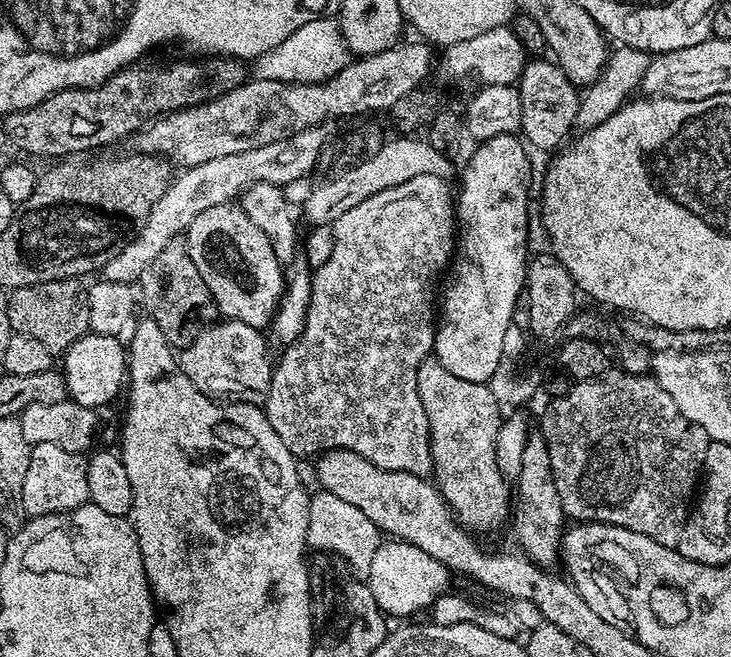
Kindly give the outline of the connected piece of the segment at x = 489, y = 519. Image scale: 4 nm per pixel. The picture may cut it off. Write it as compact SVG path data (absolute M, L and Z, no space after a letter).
M429 358L418 366L418 398L422 398L422 406L428 415L434 483L448 503L457 524L473 534L481 534L502 527L507 520L509 523L510 509L514 504L514 488L496 461L496 439L502 415L489 385L454 378L454 374L450 374L450 370L446 370L446 366L442 366L439 360Z

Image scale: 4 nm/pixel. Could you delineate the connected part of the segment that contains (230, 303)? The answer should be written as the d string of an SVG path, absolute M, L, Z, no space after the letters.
M229 202L202 210L202 214L190 222L186 245L221 317L241 320L246 326L261 330L271 325L284 299L286 268L274 254L270 238L250 222L239 203Z

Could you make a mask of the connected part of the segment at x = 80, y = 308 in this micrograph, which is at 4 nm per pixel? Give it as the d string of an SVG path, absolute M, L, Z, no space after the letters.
M76 278L11 289L8 292L8 313L13 332L30 334L30 338L42 342L42 346L46 346L46 350L54 354L67 352L71 344L78 342L90 332L88 293L85 285Z

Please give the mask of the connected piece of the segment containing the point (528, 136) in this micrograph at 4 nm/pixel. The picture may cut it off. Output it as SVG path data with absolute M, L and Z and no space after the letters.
M529 61L518 81L518 89L522 106L520 130L525 141L533 149L553 151L563 145L562 140L575 127L581 95L571 79L550 62Z

